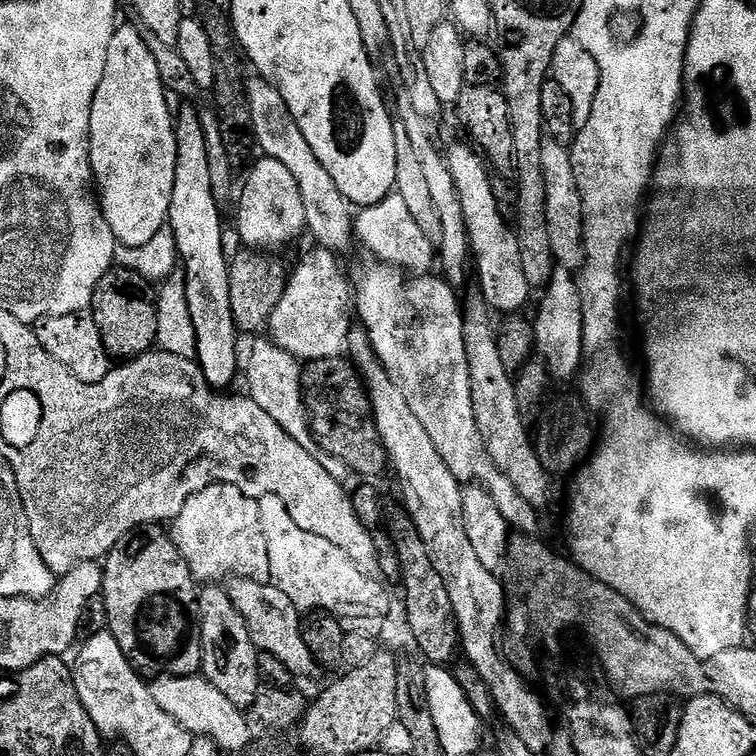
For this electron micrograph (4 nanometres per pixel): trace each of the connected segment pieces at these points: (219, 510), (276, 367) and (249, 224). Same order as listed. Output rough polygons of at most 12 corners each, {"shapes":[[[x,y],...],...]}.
{"shapes":[[[186,498],[170,535],[197,581],[271,581],[261,501]],[[265,340],[236,344],[233,393],[308,452],[317,447],[301,361]],[[262,156],[238,194],[238,234],[261,252],[306,230],[302,194]]]}

